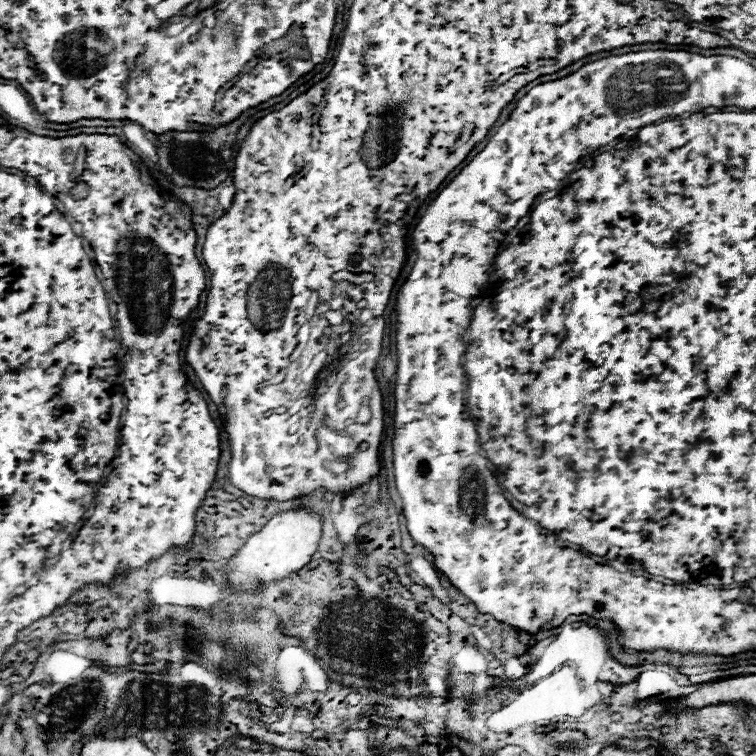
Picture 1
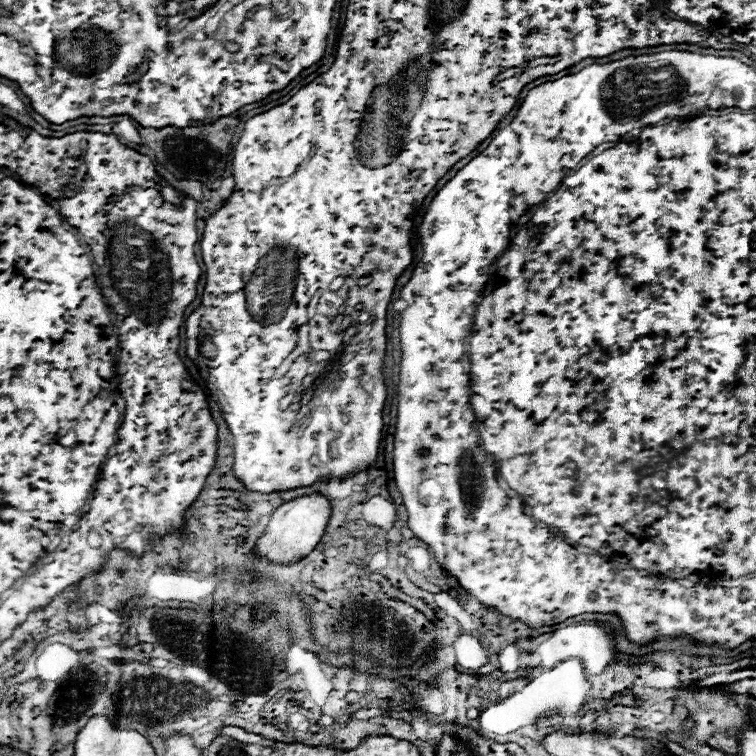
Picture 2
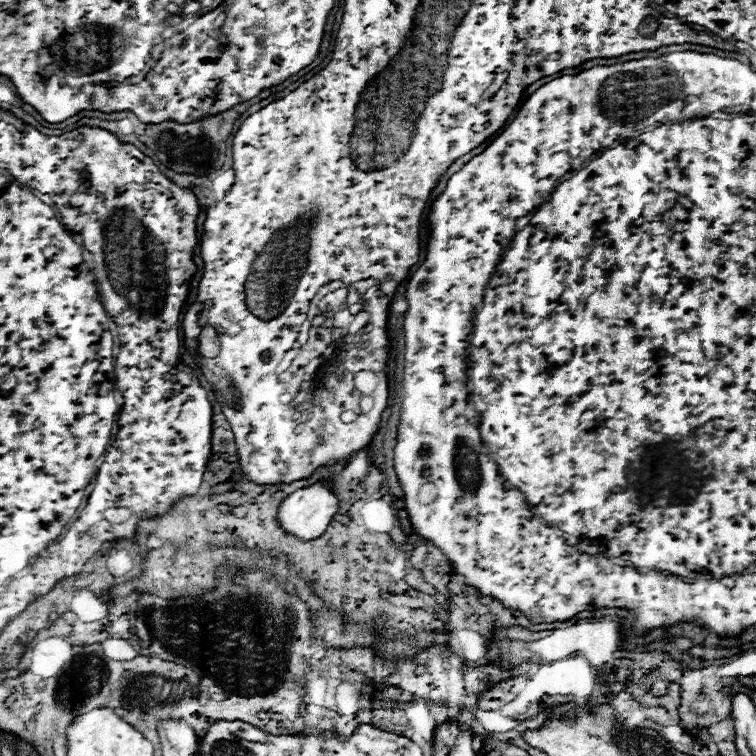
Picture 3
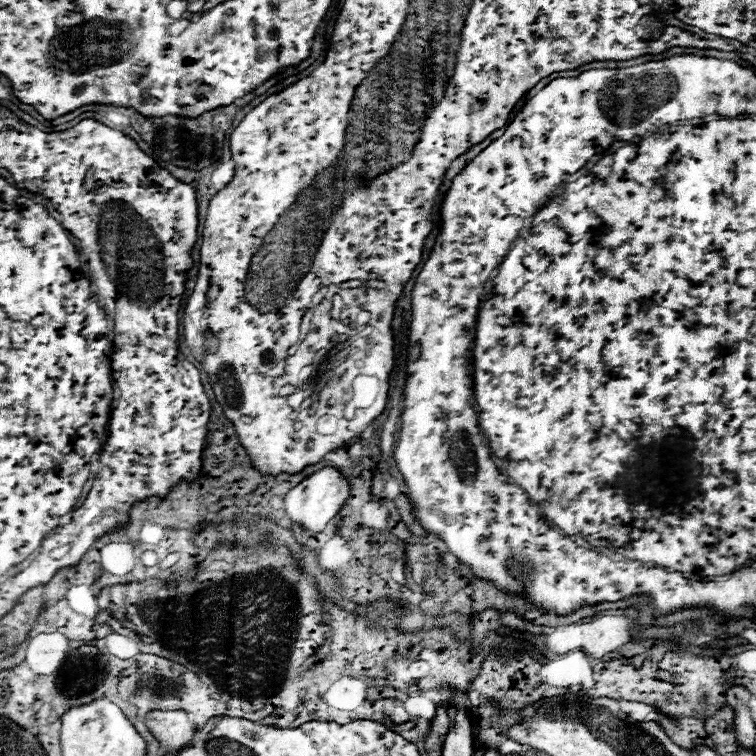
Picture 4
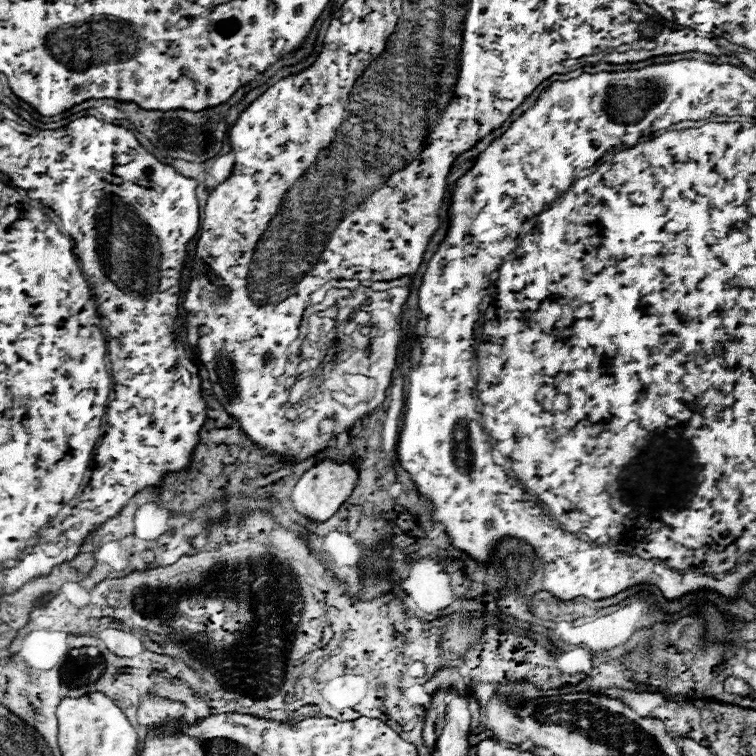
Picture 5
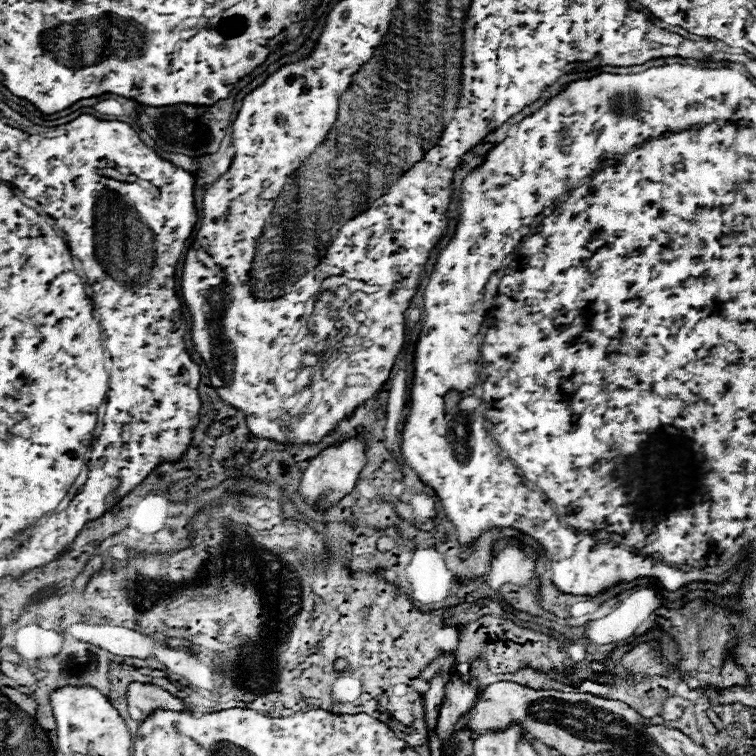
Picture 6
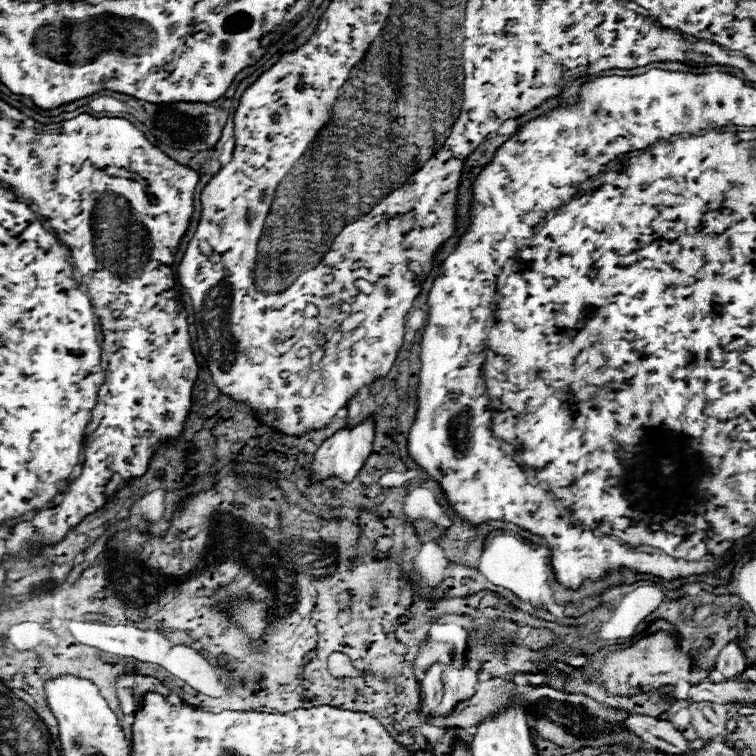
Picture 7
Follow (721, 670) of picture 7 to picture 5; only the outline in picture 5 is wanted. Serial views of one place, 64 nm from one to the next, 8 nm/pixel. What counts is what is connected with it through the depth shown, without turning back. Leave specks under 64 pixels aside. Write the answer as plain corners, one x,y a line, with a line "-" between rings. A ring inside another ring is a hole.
726,678
726,682
724,682
724,692
726,694
730,694
730,696
734,696
734,698
746,698
752,690
750,690
750,686
746,684
746,682
742,682
742,680
738,680
738,678

